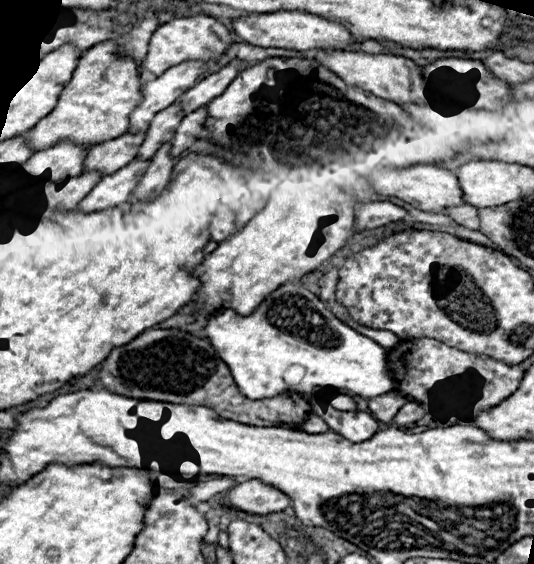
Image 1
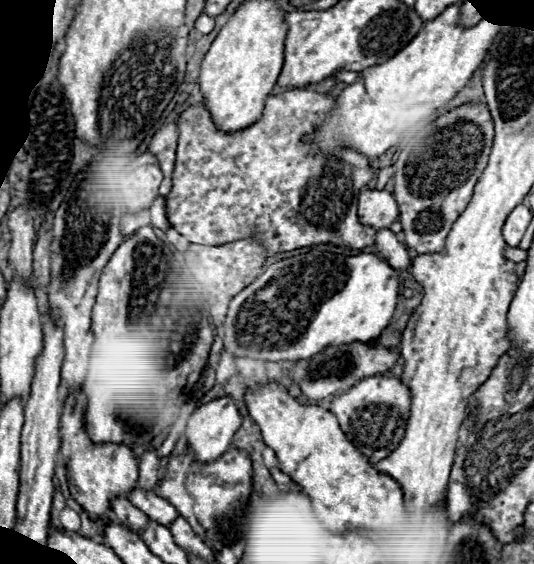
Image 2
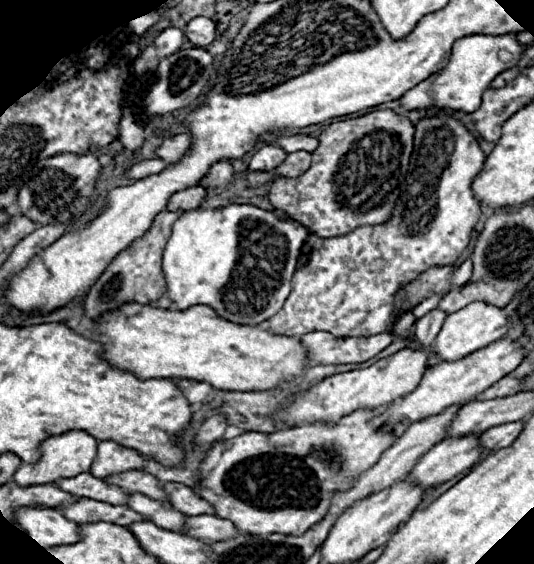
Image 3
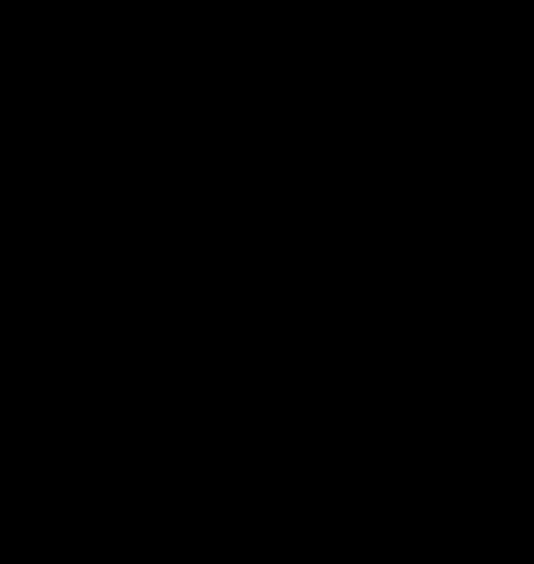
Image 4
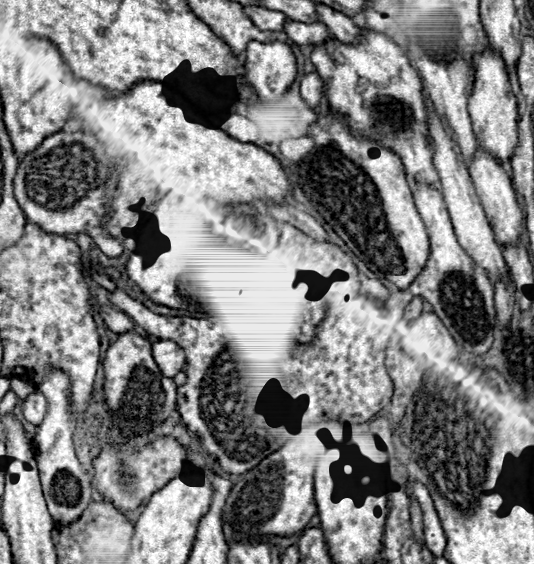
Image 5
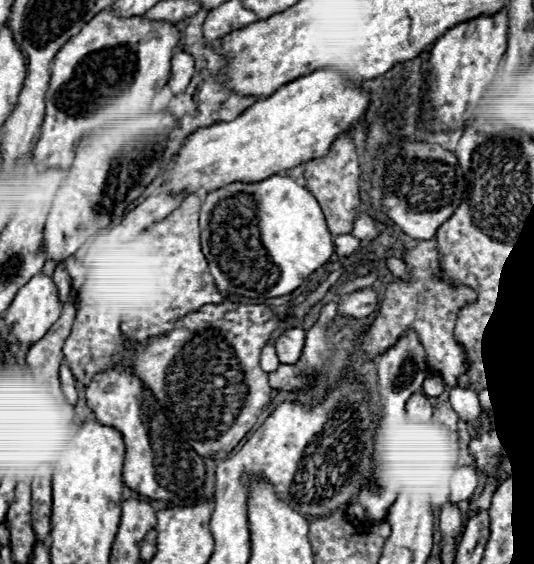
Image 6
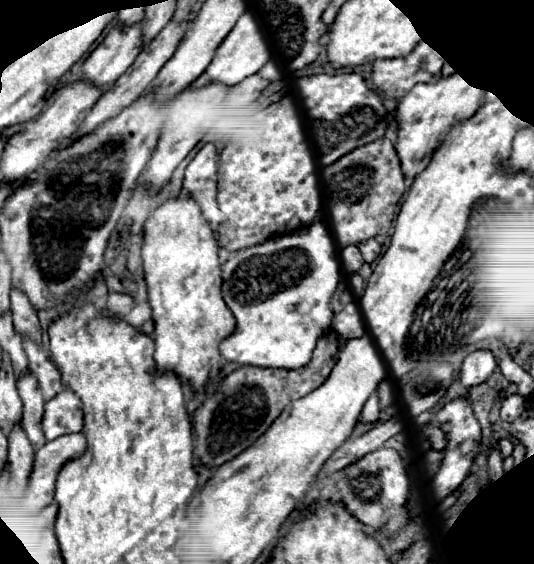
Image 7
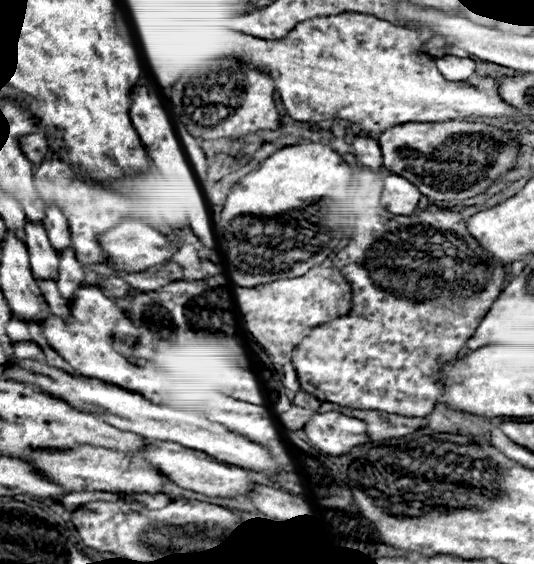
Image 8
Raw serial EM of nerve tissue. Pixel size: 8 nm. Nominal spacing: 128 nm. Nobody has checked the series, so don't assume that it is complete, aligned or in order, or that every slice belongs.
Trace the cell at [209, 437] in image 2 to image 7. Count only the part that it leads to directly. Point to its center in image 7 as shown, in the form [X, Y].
[64, 413]

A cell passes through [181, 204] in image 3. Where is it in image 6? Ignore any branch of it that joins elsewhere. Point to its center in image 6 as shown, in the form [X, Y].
[345, 245]

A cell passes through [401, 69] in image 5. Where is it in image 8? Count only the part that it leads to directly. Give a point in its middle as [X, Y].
[99, 340]

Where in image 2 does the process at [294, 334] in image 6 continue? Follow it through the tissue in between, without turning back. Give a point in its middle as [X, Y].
[378, 208]

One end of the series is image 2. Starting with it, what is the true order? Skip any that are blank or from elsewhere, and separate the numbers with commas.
2, 8, 5, 6, 3, 7, 1

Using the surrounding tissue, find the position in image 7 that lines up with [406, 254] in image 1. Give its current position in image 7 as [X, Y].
[257, 151]

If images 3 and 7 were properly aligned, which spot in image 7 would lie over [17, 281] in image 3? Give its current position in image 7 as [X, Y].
[249, 517]

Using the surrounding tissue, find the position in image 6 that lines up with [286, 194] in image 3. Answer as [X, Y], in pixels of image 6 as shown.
[256, 324]

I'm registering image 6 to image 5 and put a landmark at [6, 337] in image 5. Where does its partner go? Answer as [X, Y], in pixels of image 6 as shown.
[449, 342]

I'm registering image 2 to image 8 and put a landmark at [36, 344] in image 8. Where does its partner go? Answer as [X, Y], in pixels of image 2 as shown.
[65, 493]

